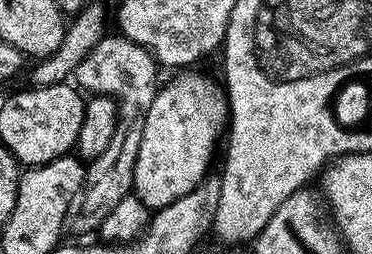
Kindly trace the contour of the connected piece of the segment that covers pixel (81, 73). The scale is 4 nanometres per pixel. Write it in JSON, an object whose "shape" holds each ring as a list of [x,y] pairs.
{"shape":[[[122,33],[108,34],[107,38],[101,40],[93,49],[93,53],[89,53],[89,57],[85,57],[81,65],[77,65],[73,79],[84,92],[91,95],[110,95],[119,104],[117,133],[113,133],[113,141],[109,141],[109,149],[105,149],[101,157],[90,160],[85,171],[83,190],[77,199],[77,206],[69,216],[70,230],[75,230],[77,234],[83,235],[86,231],[98,232],[105,217],[113,213],[117,201],[132,194],[141,137],[147,131],[149,109],[161,86],[159,74],[161,74],[161,68],[155,62],[154,55],[141,45],[126,39]]]}

